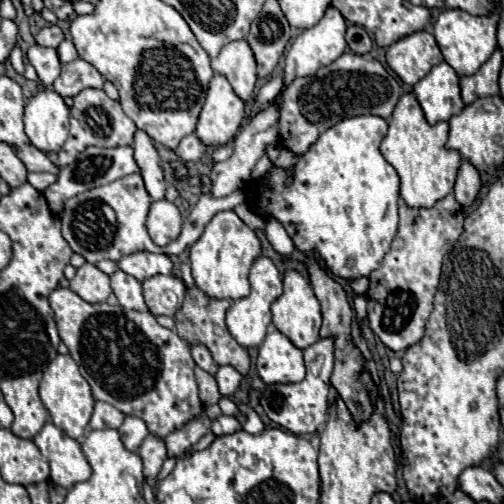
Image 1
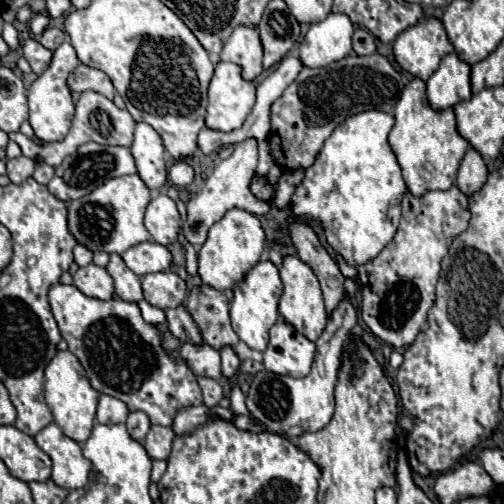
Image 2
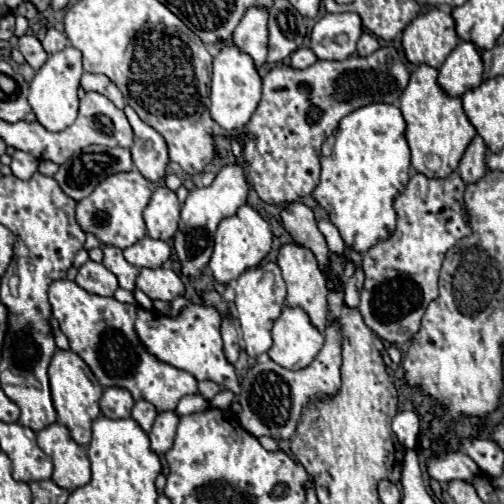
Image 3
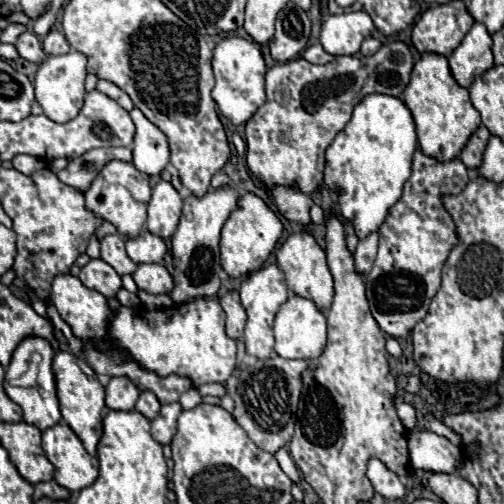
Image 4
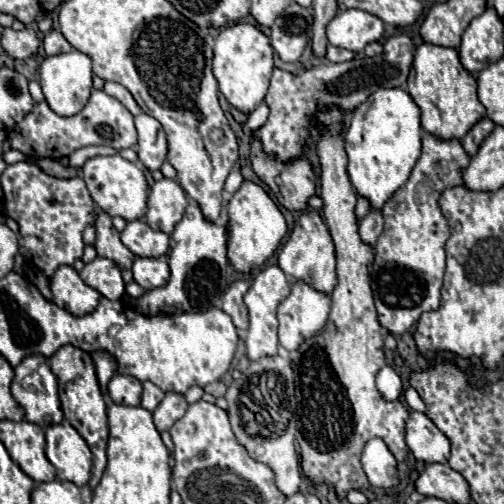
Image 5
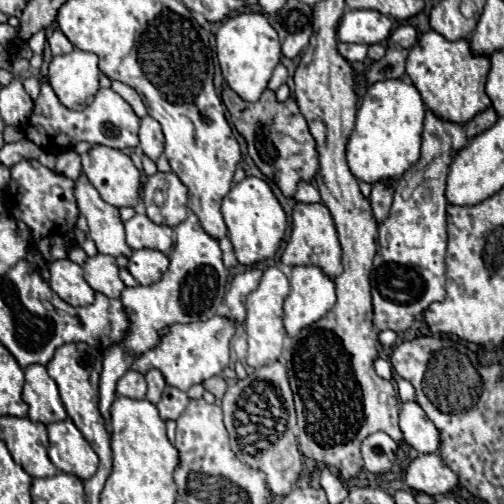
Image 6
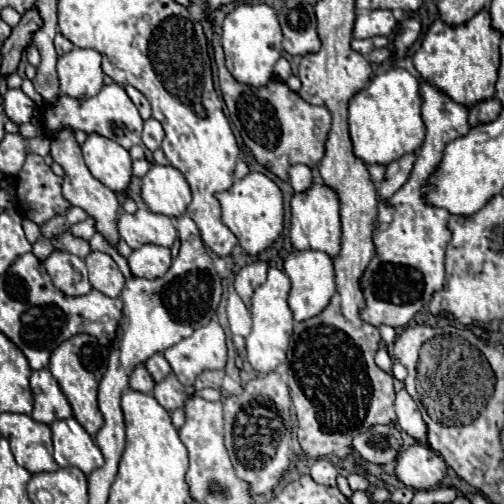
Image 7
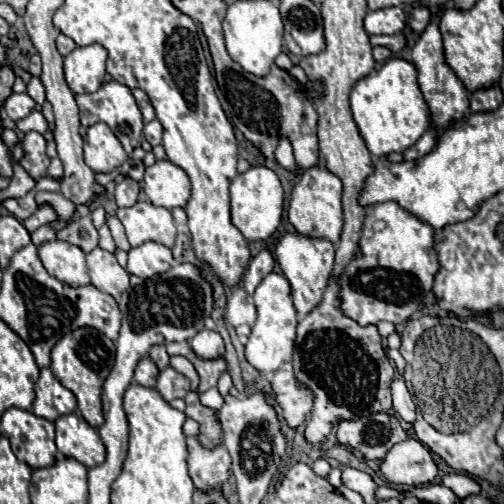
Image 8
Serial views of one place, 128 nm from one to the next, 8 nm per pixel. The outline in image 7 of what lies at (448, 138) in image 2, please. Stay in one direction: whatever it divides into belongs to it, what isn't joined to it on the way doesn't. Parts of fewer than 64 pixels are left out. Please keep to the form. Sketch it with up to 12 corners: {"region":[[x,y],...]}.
{"region":[[484,10],[436,20],[412,56],[456,104],[494,96],[500,32]]}

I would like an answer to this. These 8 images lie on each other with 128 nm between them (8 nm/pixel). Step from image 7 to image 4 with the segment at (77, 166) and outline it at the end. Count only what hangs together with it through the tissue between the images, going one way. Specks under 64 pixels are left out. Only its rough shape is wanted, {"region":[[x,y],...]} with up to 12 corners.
{"region":[[118,234],[100,240],[100,258],[120,276],[136,272]]}

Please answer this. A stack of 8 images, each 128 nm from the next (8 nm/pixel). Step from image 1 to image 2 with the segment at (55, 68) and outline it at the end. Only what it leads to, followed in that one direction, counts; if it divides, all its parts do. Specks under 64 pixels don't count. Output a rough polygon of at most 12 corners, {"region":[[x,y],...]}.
{"region":[[34,38],[22,44],[34,74],[42,74],[52,52]]}

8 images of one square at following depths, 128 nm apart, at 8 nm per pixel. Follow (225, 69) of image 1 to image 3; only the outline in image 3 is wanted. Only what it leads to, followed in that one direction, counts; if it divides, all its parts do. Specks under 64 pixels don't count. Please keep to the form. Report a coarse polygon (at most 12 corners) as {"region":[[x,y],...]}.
{"region":[[250,8],[232,44],[260,68],[268,52],[268,10]]}

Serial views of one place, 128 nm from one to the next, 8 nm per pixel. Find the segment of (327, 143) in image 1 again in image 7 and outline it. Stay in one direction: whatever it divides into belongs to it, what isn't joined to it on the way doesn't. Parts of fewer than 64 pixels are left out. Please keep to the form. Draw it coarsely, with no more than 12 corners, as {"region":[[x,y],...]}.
{"region":[[392,66],[350,102],[354,156],[390,164],[424,142],[420,82]]}

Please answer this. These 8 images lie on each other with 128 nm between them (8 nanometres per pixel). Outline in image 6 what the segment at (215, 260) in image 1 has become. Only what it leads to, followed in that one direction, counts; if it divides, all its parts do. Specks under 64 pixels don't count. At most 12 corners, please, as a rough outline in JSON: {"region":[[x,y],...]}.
{"region":[[260,178],[222,200],[236,260],[272,258],[286,214]]}

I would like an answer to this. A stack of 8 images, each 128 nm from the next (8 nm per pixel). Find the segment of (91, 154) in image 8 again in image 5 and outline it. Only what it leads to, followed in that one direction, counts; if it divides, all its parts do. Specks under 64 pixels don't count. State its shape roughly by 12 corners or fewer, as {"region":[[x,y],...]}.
{"region":[[96,156],[82,166],[94,204],[144,218],[148,182],[136,164]]}

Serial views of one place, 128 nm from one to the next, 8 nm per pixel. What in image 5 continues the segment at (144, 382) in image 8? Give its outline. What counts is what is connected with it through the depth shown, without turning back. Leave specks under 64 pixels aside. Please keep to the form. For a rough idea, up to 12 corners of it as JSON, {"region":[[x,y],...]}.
{"region":[[114,374],[108,396],[116,404],[138,406],[142,384]]}

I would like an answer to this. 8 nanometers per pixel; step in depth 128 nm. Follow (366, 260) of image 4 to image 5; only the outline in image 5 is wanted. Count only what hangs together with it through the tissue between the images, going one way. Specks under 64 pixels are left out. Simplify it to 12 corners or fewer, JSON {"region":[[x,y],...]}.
{"region":[[370,210],[360,222],[360,240],[370,248],[384,228],[382,212]]}

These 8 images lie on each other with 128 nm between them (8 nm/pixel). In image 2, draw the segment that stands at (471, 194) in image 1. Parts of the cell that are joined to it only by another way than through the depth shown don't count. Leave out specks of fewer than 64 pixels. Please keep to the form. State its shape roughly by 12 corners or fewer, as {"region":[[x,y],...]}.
{"region":[[468,148],[456,186],[466,196],[488,178],[482,156]]}

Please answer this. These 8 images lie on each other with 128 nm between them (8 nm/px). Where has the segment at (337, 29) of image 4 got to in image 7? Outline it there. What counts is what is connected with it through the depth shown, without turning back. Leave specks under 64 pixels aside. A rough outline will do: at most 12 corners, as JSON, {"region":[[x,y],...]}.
{"region":[[390,10],[360,12],[354,38],[392,36],[398,28]]}

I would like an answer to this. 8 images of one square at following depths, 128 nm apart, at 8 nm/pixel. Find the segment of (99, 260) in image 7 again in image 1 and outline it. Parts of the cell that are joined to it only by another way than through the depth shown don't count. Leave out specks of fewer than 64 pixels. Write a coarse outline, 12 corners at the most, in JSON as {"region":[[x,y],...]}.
{"region":[[94,264],[76,270],[70,290],[86,302],[106,302],[110,278]]}

